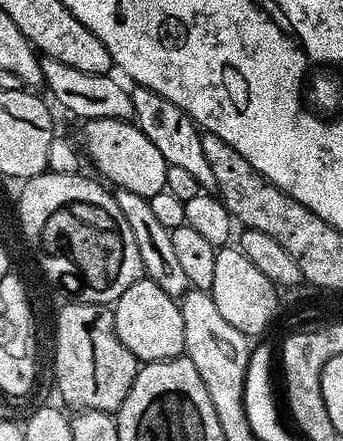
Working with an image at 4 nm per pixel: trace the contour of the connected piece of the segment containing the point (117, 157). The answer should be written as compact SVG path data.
M93 119L83 121L81 127L83 127L82 148L89 161L91 156L92 163L99 168L98 176L104 182L112 181L107 183L115 189L133 191L133 195L145 198L166 190L167 160L161 155L161 151L157 151L157 147L153 147L153 143L149 143L149 139L139 130L138 125L121 119Z

